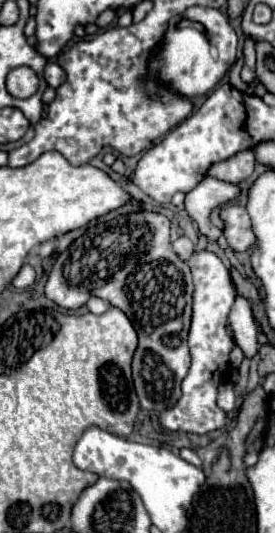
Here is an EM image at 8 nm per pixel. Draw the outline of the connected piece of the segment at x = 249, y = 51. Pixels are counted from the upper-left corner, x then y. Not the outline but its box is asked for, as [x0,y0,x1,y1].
[243,37,255,69]

